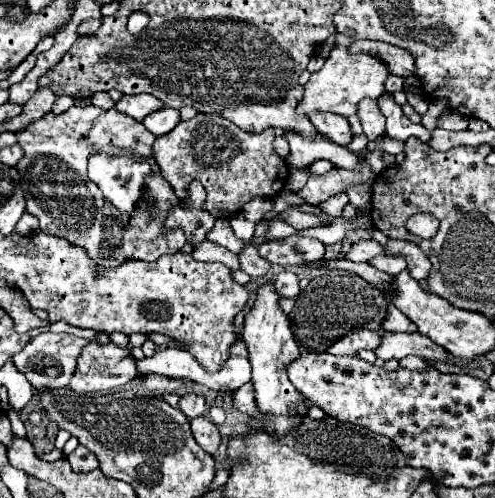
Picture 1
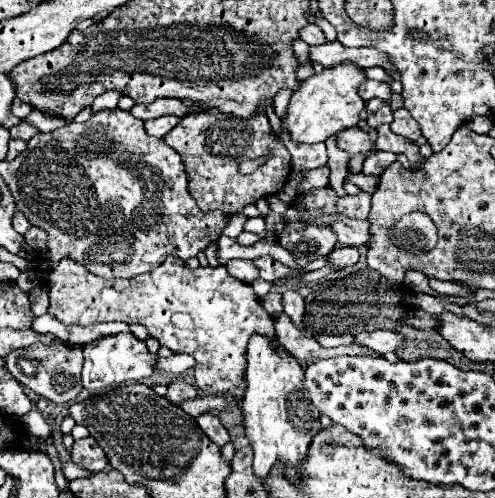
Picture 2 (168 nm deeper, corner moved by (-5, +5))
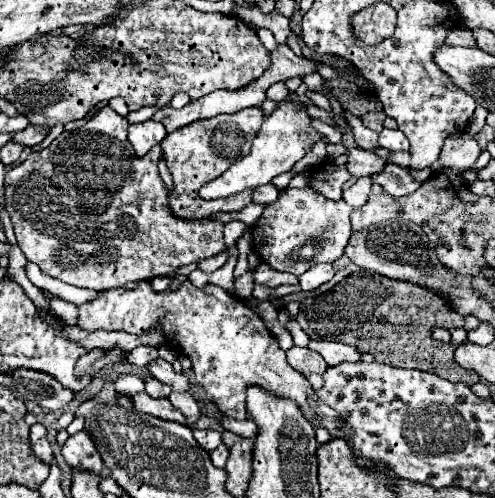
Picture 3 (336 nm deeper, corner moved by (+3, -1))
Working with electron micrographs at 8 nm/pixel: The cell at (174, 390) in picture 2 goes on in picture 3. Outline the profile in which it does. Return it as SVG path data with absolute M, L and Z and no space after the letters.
M146 376L144 378L144 386L146 386L146 394L150 394L152 398L168 398L170 392L172 392L166 384L156 380L154 376Z

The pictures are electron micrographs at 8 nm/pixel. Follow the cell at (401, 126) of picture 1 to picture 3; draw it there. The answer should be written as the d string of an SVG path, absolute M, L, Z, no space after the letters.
M384 128L378 134L378 146L386 150L408 150L410 148L406 136L400 130L388 130L388 128Z

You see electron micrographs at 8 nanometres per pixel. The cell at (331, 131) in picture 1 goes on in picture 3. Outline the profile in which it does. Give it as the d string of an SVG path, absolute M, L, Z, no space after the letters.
M354 148L354 150L348 150L348 172L356 178L362 178L362 176L374 176L374 174L380 174L384 170L388 162L380 156L376 156L374 152L370 150L362 150L362 148Z

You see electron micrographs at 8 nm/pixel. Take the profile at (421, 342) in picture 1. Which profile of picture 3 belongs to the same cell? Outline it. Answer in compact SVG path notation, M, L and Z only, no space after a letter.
M312 340L306 348L318 352L328 366L336 366L340 362L356 362L360 360L360 352L348 344L338 344L338 342L324 342L324 340Z

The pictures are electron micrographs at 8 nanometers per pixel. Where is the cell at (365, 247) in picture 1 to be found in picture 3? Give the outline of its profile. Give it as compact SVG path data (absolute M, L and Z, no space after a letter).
M314 264L310 270L306 270L298 280L300 280L300 290L302 292L312 292L326 284L334 276L334 266L332 264Z

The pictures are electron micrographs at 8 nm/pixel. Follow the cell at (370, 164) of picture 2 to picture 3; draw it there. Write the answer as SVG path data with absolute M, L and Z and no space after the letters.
M388 164L388 168L384 168L384 172L380 172L380 176L372 176L372 182L382 184L382 188L396 198L412 194L414 190L418 190L422 186L422 182L412 180L408 168L402 168L396 164Z

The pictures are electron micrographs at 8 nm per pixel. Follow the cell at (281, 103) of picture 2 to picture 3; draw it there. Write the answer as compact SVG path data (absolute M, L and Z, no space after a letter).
M276 82L276 84L272 84L272 86L268 88L268 98L274 100L274 102L284 100L286 96L288 96L288 88L284 86L284 82Z

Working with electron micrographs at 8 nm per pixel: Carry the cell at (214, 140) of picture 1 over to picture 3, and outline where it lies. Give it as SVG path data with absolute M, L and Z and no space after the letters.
M252 106L234 114L220 114L212 120L196 120L184 128L178 128L176 132L168 134L162 140L160 146L162 146L164 160L168 164L168 170L174 176L174 190L168 196L168 208L172 210L174 216L188 218L188 220L208 218L210 214L216 212L242 210L252 202L252 192L240 192L240 196L230 196L228 200L210 200L210 202L200 200L196 192L204 184L224 174L224 170L232 166L240 158L240 154L248 154L252 140L258 134L264 118L266 118L264 110L260 106Z

